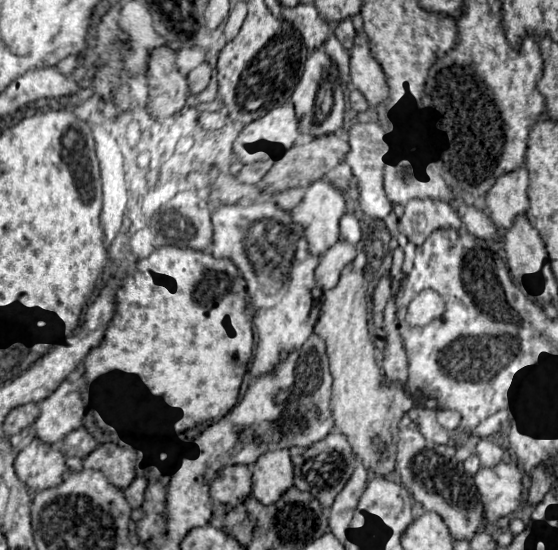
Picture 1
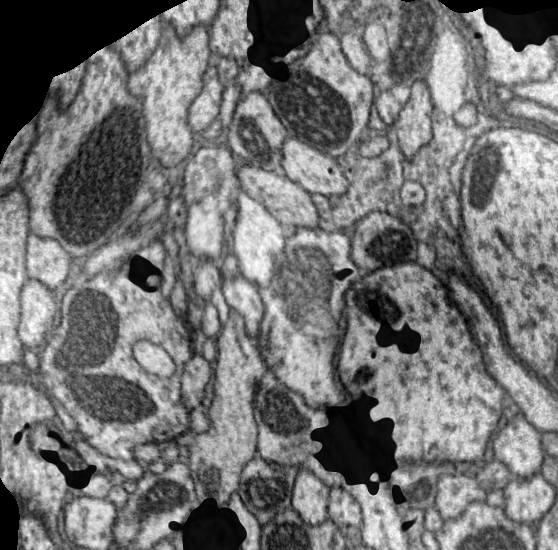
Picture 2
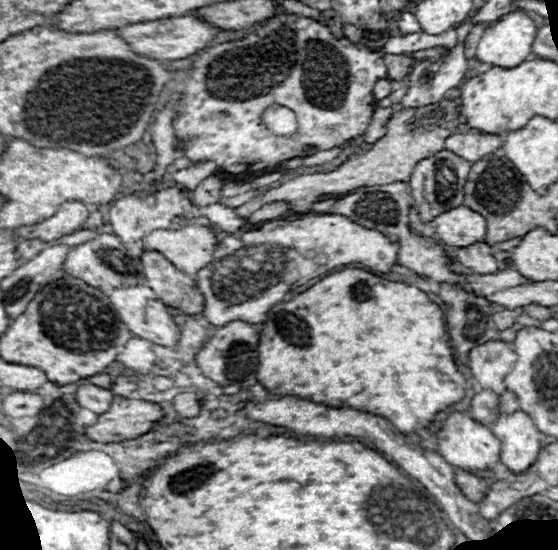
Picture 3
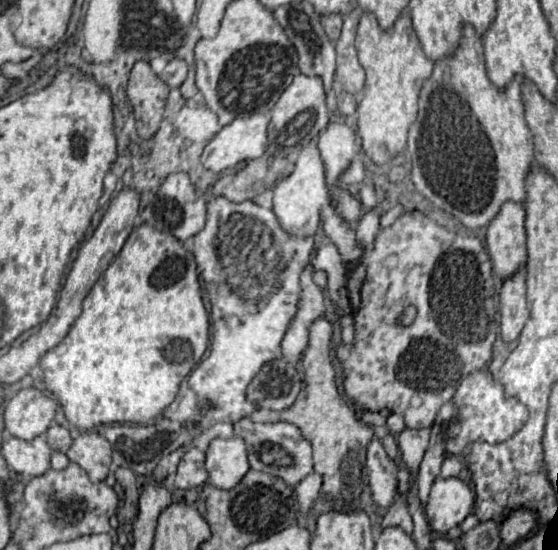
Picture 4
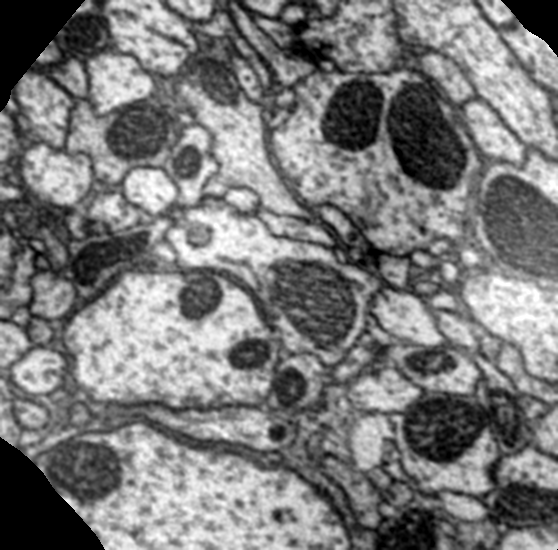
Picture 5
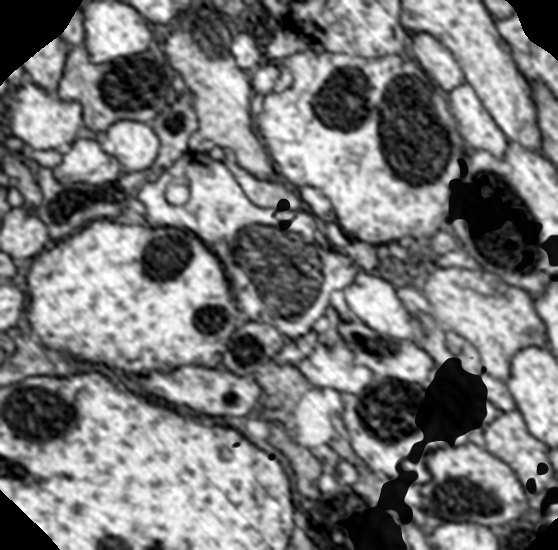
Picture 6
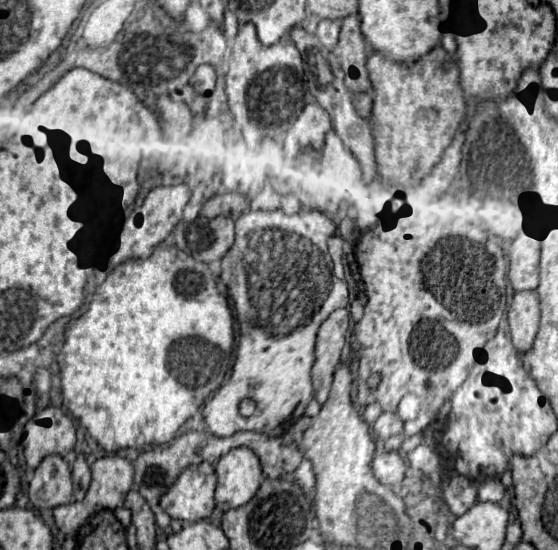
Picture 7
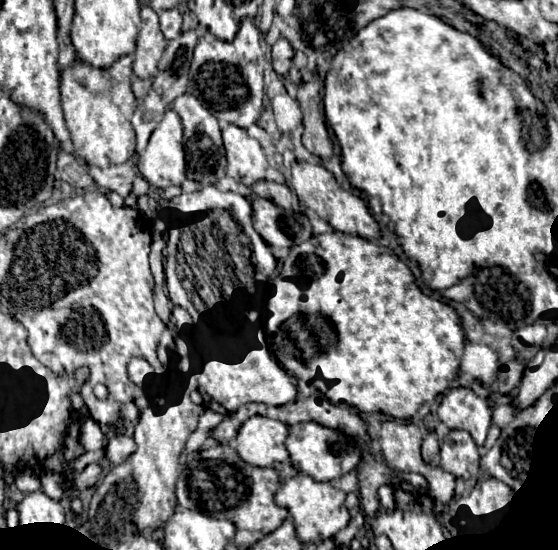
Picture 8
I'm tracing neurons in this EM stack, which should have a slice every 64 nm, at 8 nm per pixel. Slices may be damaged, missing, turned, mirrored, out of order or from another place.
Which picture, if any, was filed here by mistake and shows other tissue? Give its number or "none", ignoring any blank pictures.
none

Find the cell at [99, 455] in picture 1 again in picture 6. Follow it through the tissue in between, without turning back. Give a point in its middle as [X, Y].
[23, 236]

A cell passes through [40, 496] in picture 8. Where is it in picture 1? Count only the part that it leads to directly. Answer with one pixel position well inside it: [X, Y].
[499, 489]

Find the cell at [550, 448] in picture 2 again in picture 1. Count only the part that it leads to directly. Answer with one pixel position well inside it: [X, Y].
[21, 417]

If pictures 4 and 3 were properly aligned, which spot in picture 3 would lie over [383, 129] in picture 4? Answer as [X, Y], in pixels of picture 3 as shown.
[101, 180]

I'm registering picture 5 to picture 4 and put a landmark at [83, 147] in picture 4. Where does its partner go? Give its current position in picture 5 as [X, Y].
[279, 512]

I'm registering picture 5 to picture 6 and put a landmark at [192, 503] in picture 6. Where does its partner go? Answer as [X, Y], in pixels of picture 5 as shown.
[252, 540]

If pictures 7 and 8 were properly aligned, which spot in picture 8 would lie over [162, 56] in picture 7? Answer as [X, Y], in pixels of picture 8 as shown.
[315, 22]

